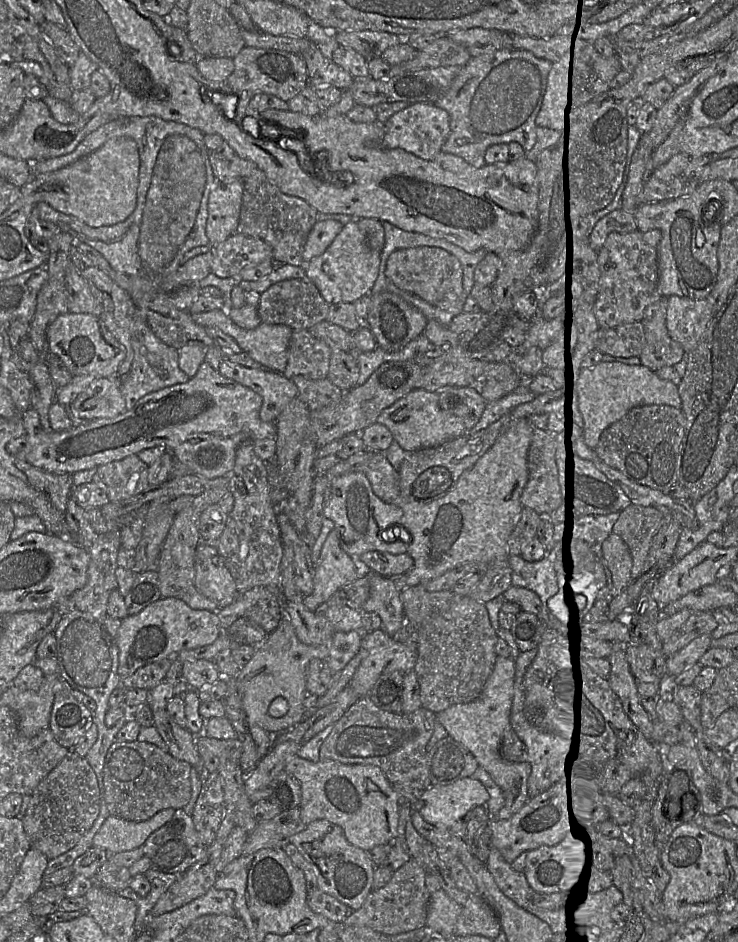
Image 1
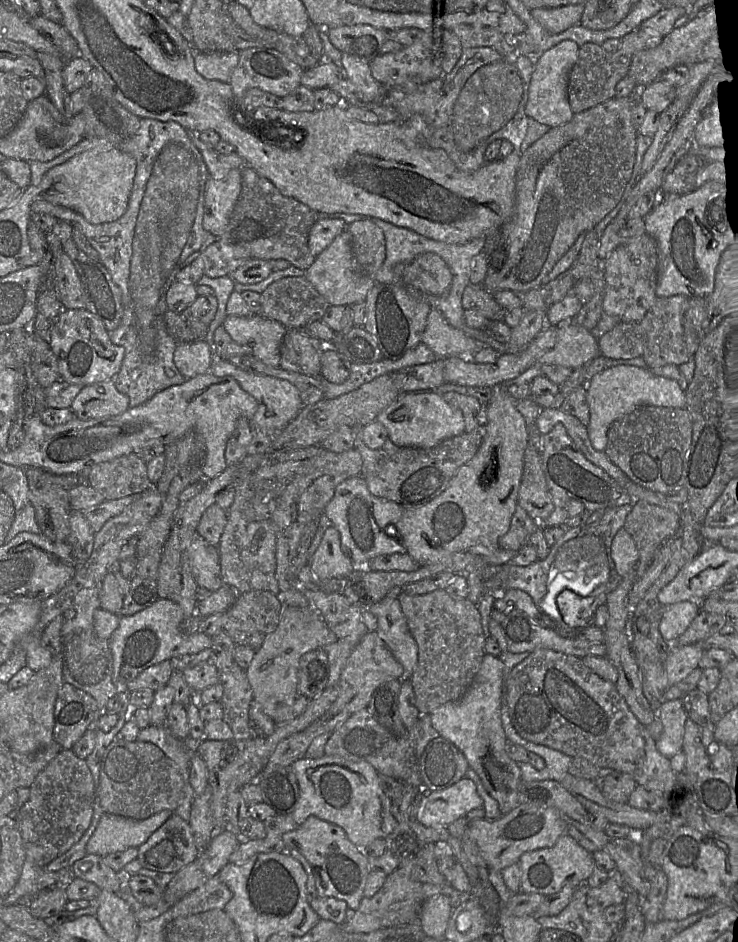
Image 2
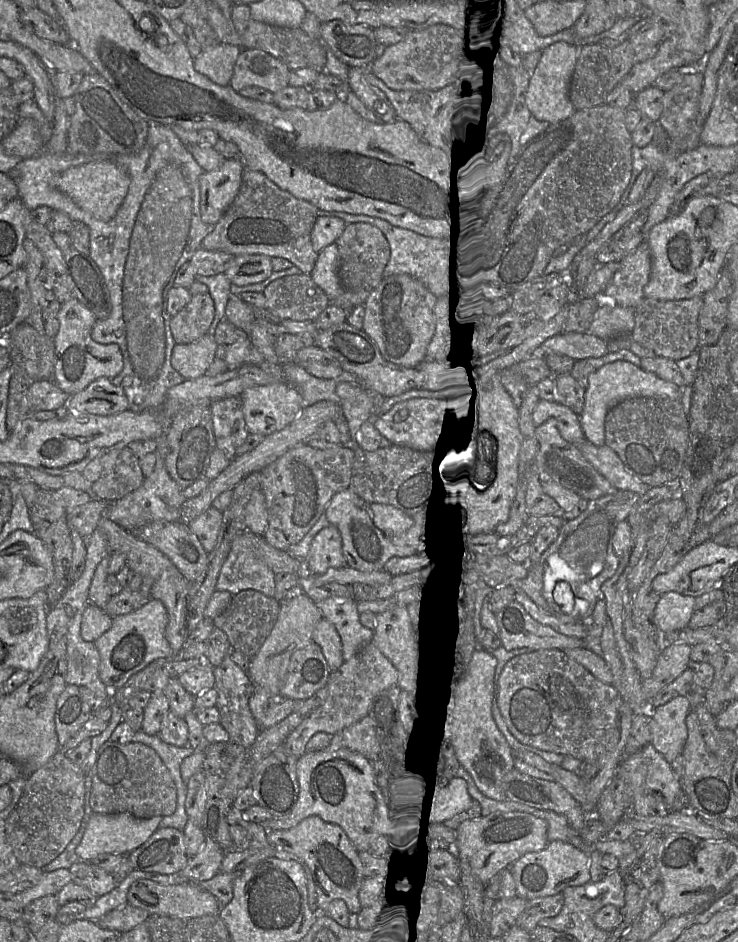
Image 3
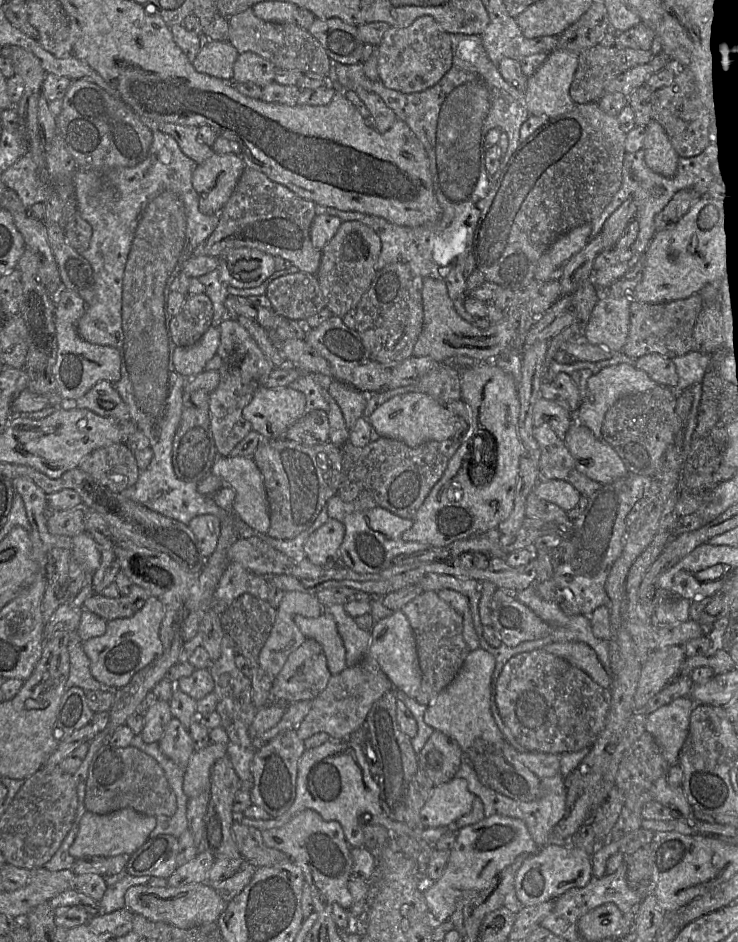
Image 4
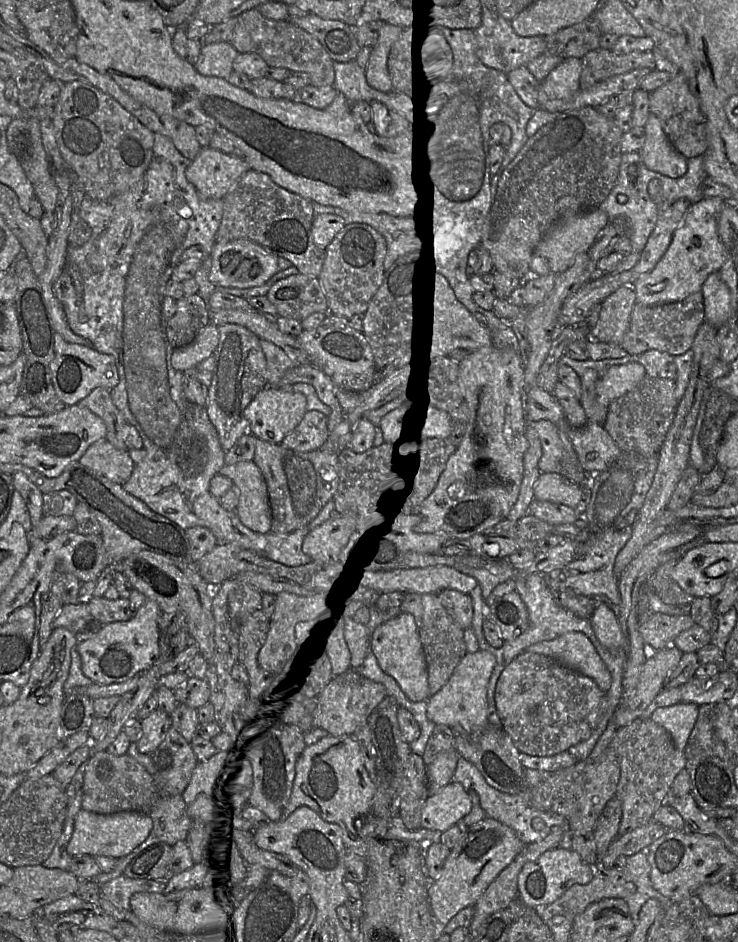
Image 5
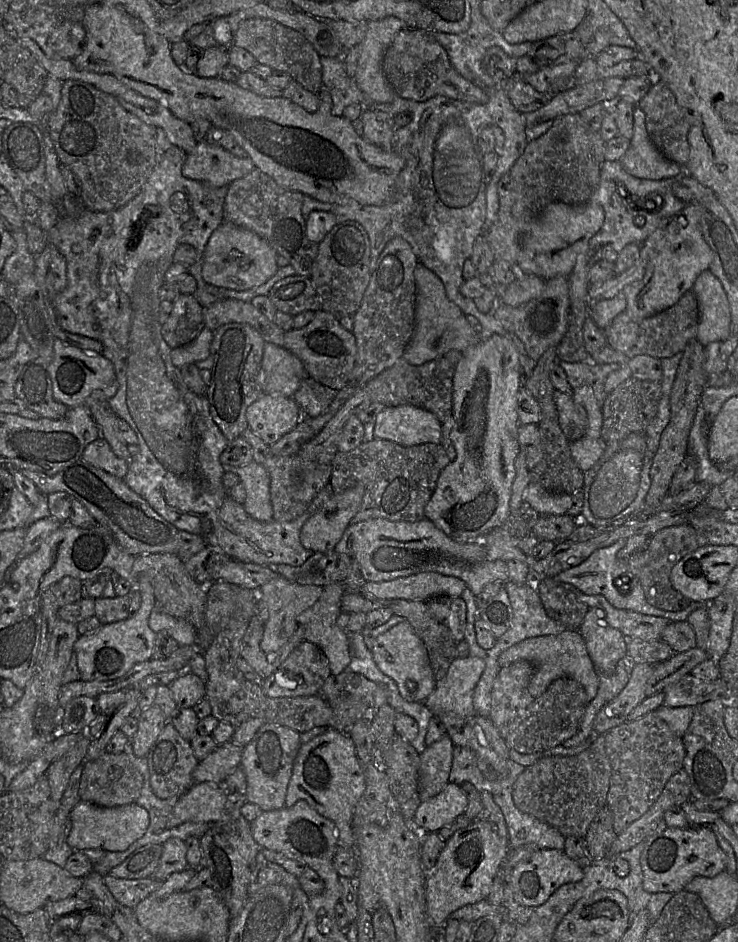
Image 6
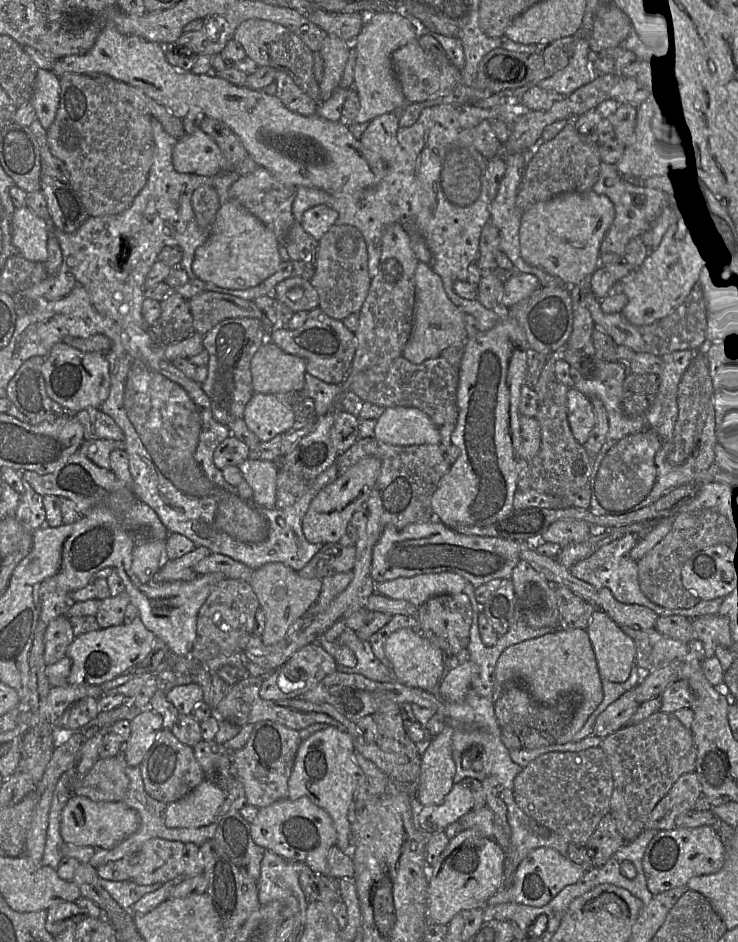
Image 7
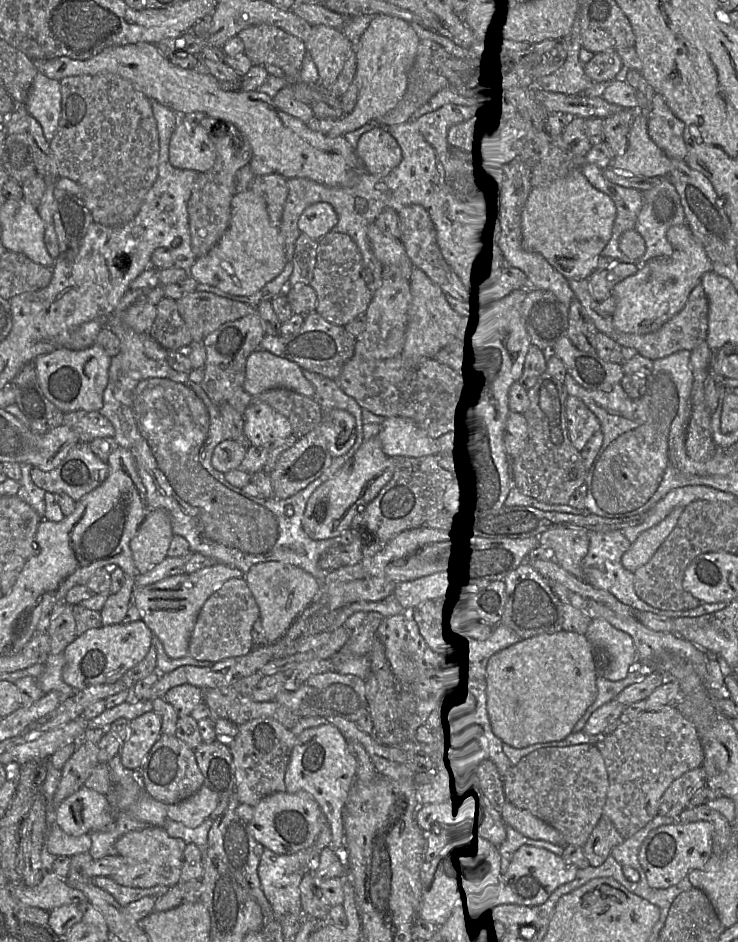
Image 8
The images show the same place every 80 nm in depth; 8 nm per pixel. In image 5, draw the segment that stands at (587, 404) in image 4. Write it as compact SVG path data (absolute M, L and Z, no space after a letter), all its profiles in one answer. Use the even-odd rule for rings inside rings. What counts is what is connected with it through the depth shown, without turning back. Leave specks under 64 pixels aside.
M636 361L609 368L597 380L596 393L598 404L608 409L615 399L631 391L645 377L644 368Z

